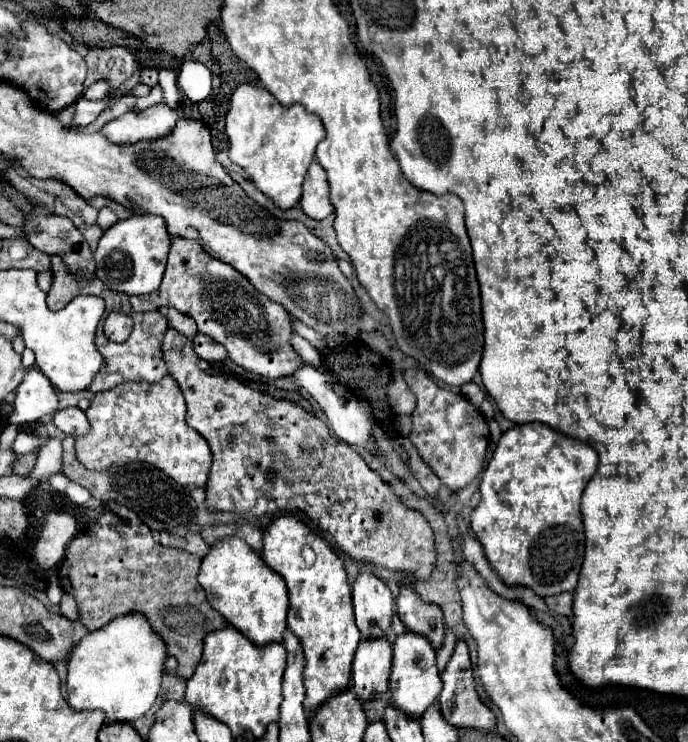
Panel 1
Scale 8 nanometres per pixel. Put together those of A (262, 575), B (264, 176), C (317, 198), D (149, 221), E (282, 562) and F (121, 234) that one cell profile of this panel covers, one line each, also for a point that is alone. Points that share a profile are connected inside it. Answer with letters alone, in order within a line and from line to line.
A
B
C
D F
E

